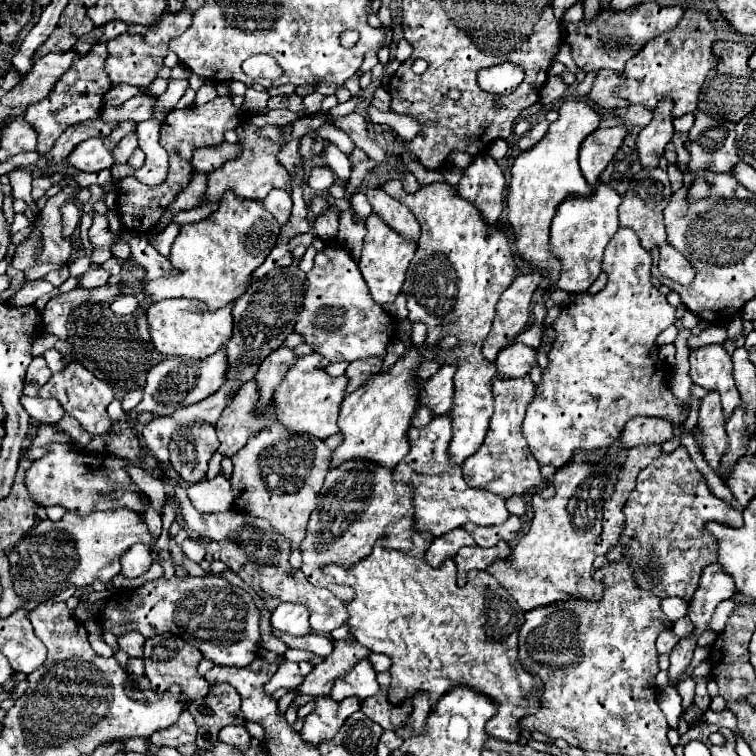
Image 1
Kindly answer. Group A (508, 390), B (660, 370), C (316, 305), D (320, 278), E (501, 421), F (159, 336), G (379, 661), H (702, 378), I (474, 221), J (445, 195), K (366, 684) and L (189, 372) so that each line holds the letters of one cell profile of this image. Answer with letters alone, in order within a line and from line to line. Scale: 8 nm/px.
A E
B
C D
F
G
H
I J
K
L

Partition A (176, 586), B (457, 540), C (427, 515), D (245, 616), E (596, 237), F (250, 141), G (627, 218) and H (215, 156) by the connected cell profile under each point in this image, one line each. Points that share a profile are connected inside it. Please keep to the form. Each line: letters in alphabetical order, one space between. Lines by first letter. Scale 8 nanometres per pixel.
A D
B
C
E
F
G
H

